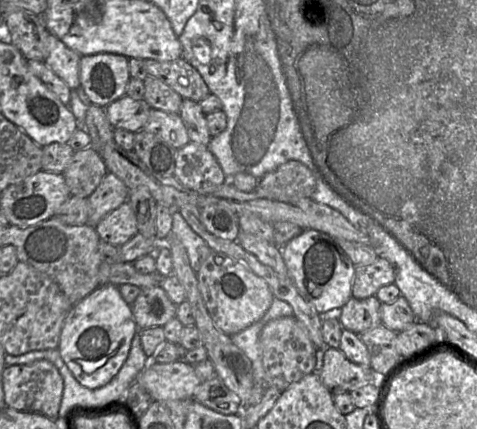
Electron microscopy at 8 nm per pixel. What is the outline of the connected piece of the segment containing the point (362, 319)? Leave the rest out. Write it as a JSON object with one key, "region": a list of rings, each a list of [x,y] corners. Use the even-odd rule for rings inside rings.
{"region":[[[375,296],[364,299],[351,297],[339,310],[338,319],[344,329],[360,335],[381,323],[381,304]]]}

